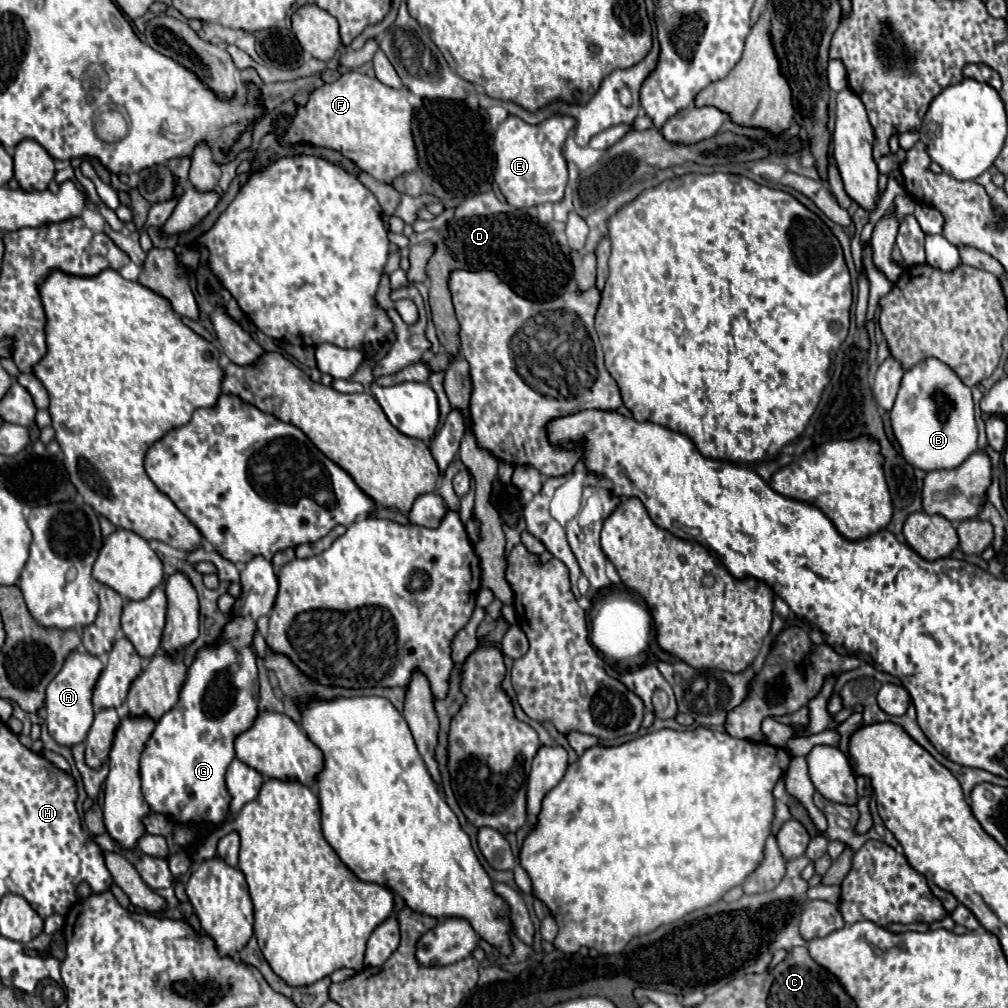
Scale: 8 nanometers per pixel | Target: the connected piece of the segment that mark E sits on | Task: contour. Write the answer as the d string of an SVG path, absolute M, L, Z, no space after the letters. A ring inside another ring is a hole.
M508 115L504 123L496 129L496 173L494 181L516 209L536 207L542 203L558 203L564 199L564 189L568 183L568 167L564 157L564 141L574 131L574 117L552 115L538 125L528 125L516 115Z

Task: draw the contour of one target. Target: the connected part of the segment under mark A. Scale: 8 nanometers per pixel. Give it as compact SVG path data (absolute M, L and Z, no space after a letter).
M74 651L66 659L62 671L48 685L48 689L46 689L46 715L48 715L46 725L48 725L48 733L52 735L52 739L58 745L72 747L72 745L78 745L86 739L86 733L94 721L92 689L100 677L102 669L104 669L104 665L98 657L94 657L90 653Z

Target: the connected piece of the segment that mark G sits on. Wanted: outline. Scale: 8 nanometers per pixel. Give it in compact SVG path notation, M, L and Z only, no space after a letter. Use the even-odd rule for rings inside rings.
M254 557L246 563L242 575L242 595L236 603L236 617L226 625L222 643L198 651L188 679L180 691L180 699L158 723L142 753L142 791L154 813L164 813L178 823L222 823L228 817L230 795L224 775L234 755L234 737L246 731L258 715L258 669L252 651L252 635L256 617L268 615L276 593L278 577L272 561ZM226 671L234 687L232 705L222 715L212 715L204 707L204 693L216 673Z

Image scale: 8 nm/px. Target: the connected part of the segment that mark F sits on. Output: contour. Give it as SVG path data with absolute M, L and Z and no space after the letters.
M346 71L338 81L318 87L306 107L298 107L282 141L292 145L306 141L314 147L330 147L380 183L390 185L398 175L420 169L408 95L406 89L392 89L364 73Z

